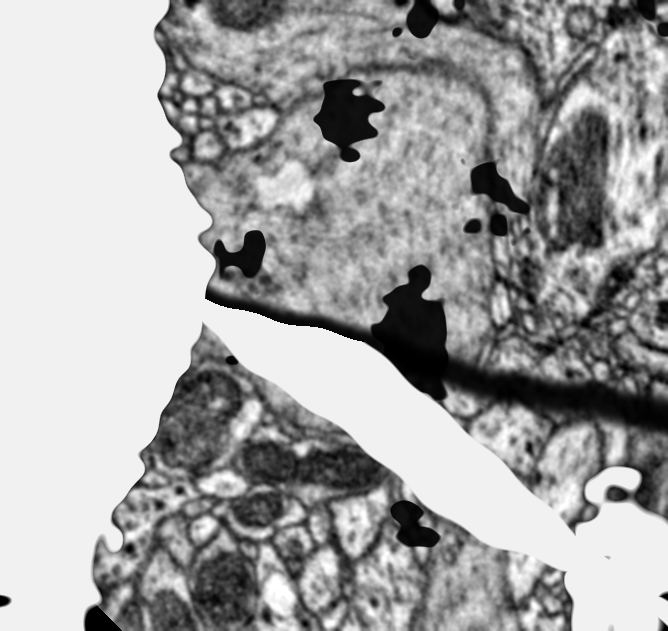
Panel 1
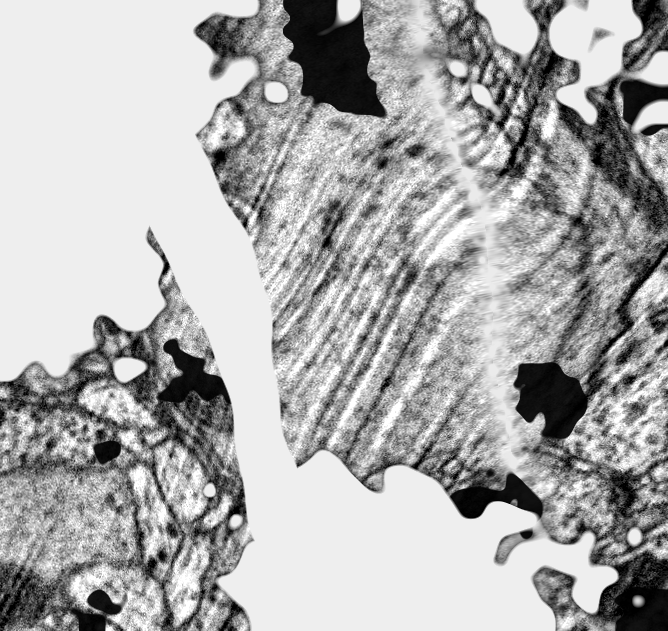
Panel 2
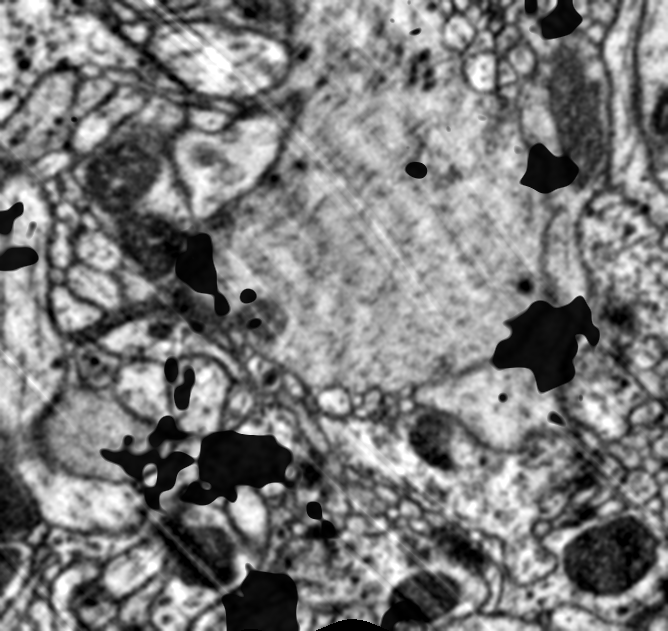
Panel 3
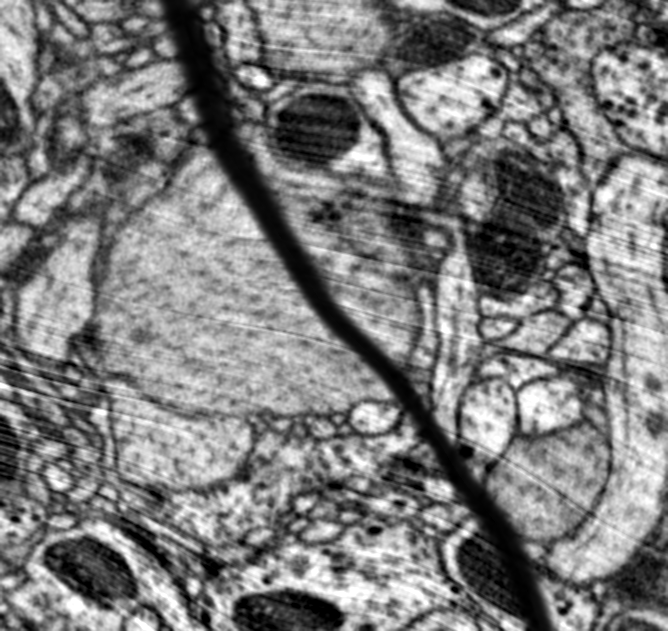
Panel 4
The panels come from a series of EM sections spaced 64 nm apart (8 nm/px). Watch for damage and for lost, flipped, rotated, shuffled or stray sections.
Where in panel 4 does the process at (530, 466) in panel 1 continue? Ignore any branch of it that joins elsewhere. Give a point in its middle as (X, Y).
(543, 406)

